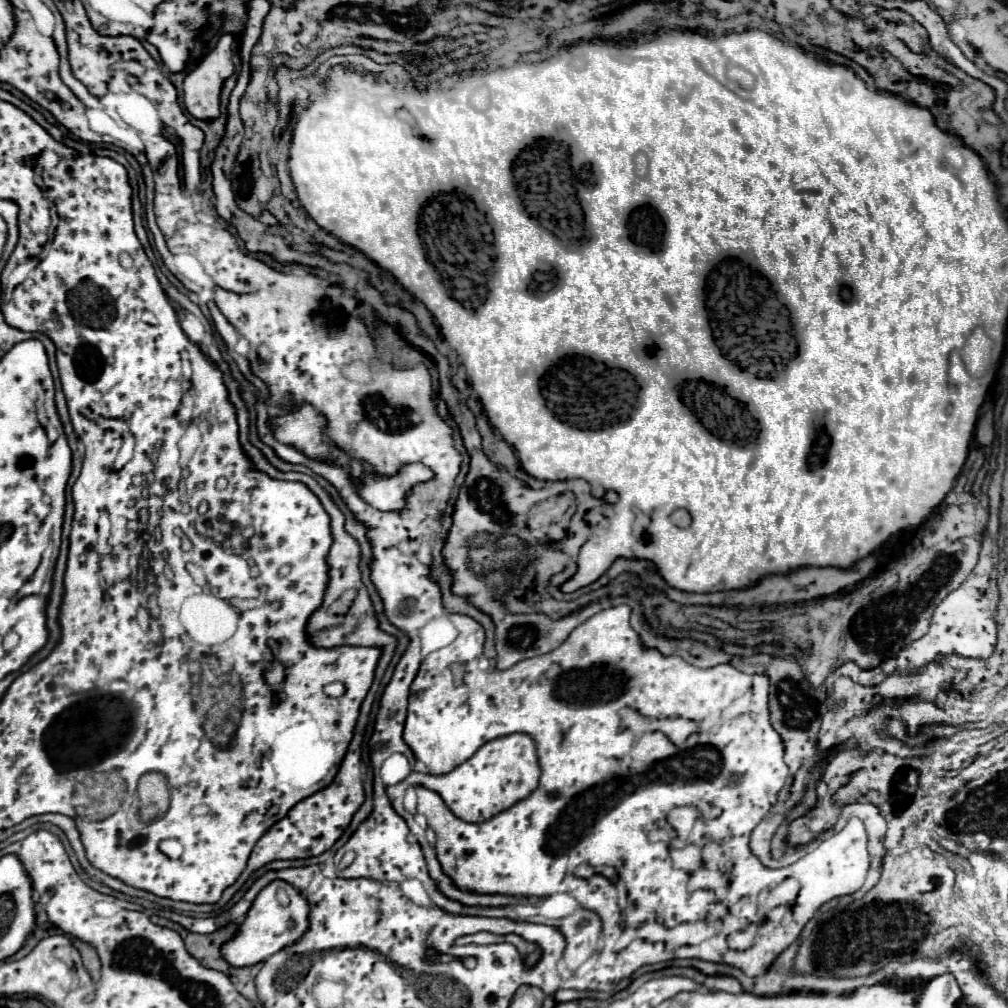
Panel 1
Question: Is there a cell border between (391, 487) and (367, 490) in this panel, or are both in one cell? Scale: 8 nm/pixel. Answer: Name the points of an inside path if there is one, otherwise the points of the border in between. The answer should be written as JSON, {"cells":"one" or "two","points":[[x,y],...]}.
{"cells":"one","points":[[379,489]]}

